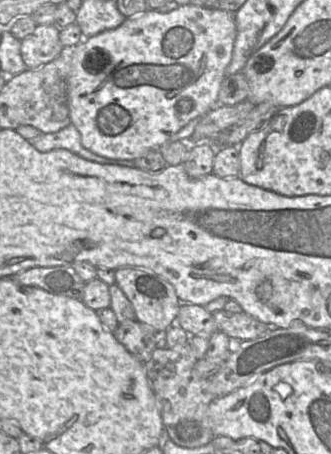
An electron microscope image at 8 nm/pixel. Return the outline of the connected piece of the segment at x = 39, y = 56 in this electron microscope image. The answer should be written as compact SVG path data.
M37 25L35 30L21 40L21 56L28 69L37 69L57 58L65 47L60 41L57 25Z

